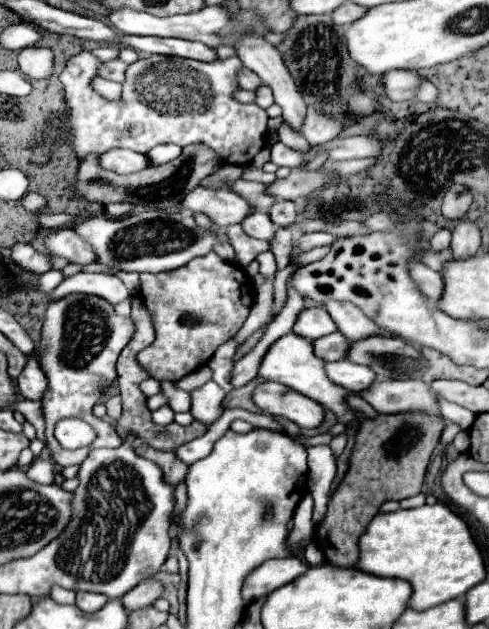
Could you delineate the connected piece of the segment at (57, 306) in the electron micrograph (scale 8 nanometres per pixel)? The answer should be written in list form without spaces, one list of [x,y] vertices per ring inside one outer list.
[[[70,294],[62,300],[56,300],[46,310],[46,320],[40,334],[40,346],[34,352],[34,358],[40,362],[48,378],[48,388],[44,394],[44,420],[46,420],[46,448],[50,458],[58,466],[80,464],[90,448],[64,450],[54,438],[54,424],[62,418],[76,416],[92,424],[98,432],[92,448],[118,448],[122,444],[114,426],[96,418],[92,408],[98,404],[102,392],[106,392],[116,380],[116,360],[122,348],[130,342],[134,332],[132,320],[126,316],[116,316],[114,306],[96,296]]]

